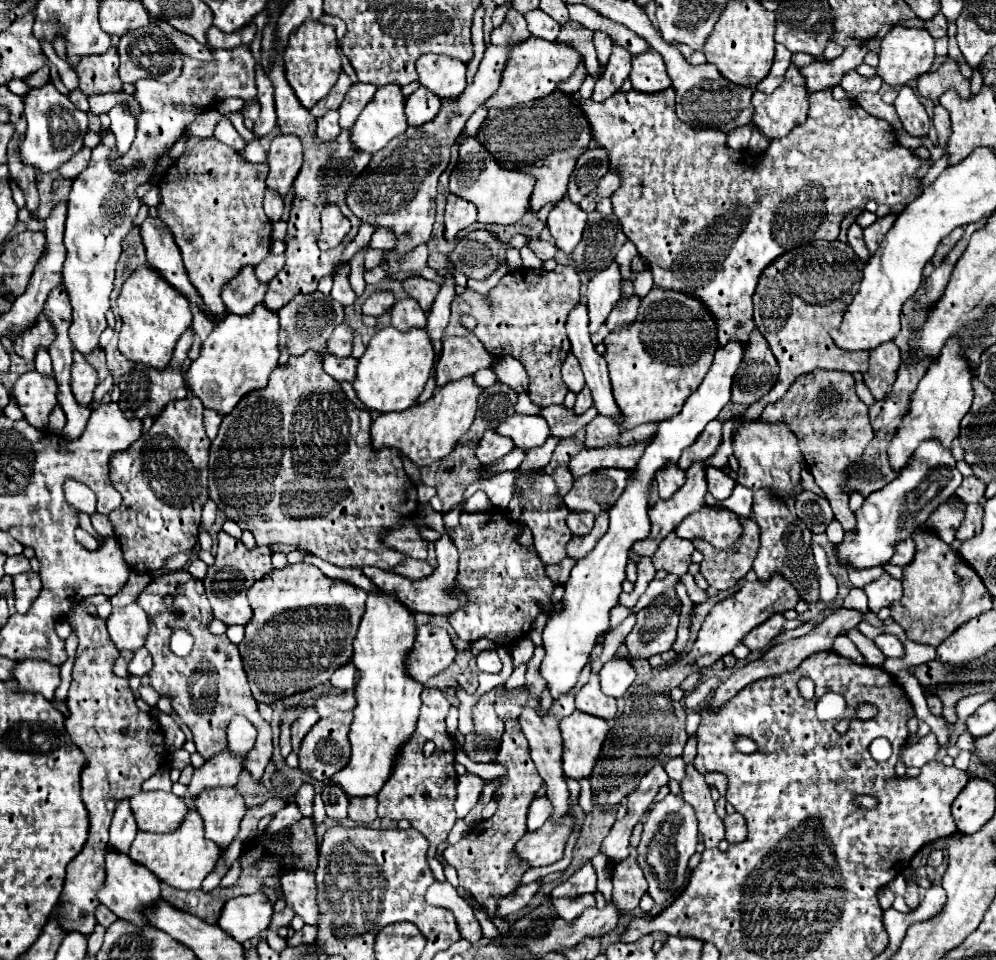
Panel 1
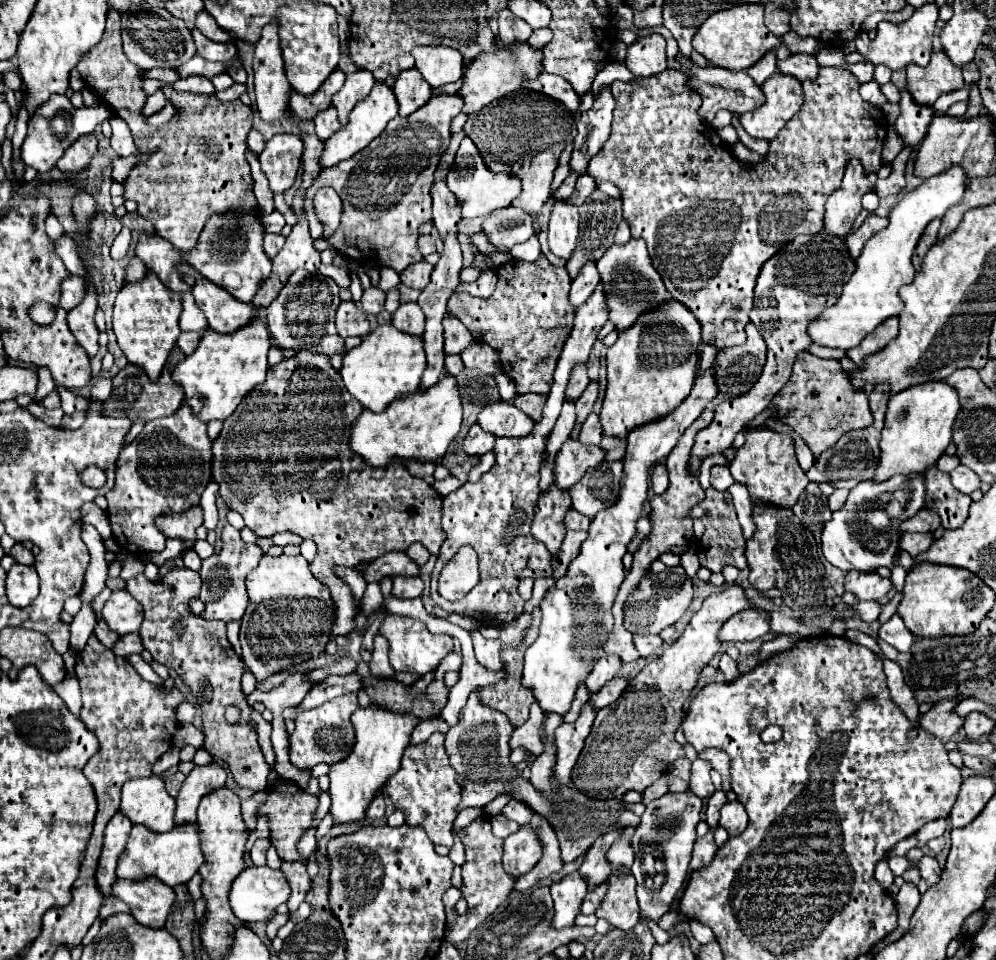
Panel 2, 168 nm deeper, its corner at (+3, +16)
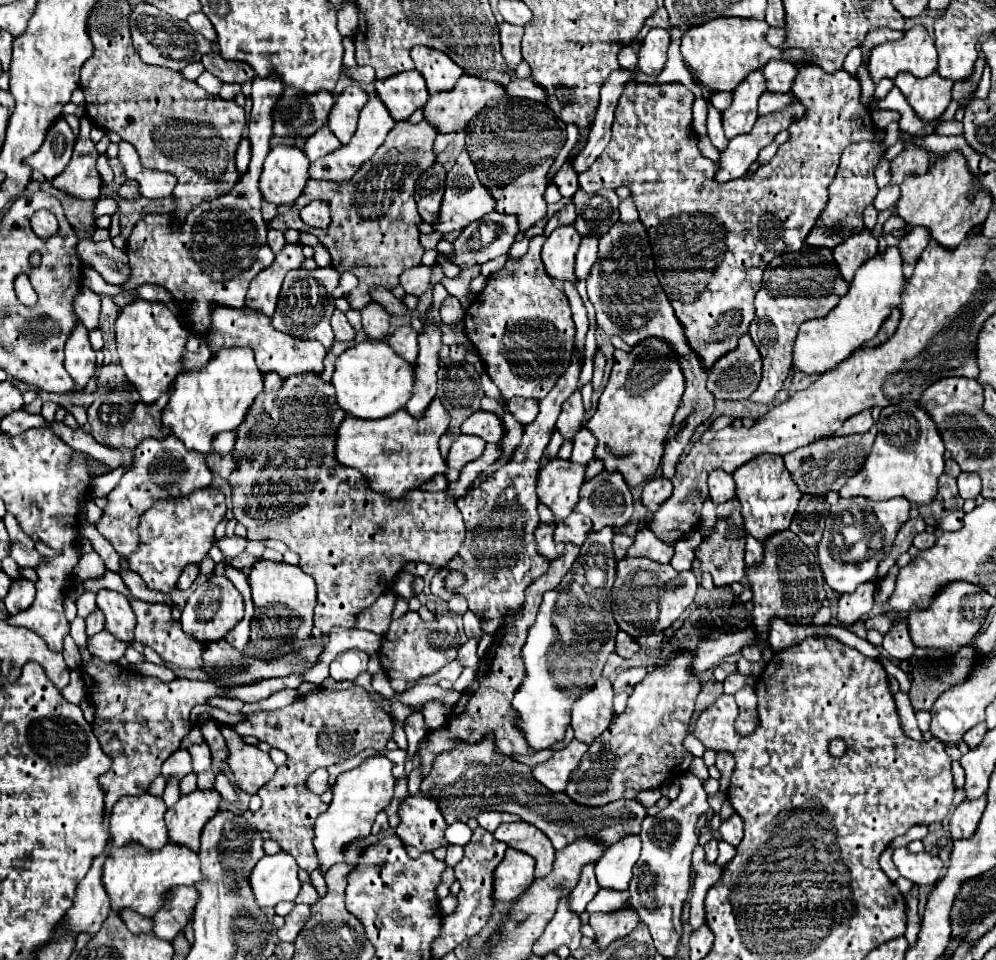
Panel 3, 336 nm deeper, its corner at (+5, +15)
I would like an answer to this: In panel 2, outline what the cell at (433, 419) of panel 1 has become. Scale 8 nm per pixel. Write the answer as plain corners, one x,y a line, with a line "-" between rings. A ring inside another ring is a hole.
445,374
433,388
425,392
415,392
397,400
385,412
375,414
363,410
351,428
351,452
361,456
373,468
387,468
393,460
409,462
437,462
447,452
449,444
455,440
461,428
461,398
457,382
451,374

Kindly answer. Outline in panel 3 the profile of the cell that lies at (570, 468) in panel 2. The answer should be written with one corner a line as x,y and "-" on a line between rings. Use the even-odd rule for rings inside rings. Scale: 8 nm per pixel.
559,457
551,459
547,465
541,467
539,481
537,481
537,495
539,495
541,503
545,503
553,511
555,521
565,519
573,511
573,507
577,505
579,489
585,481
585,469
587,469
587,465
575,465
569,459
559,459

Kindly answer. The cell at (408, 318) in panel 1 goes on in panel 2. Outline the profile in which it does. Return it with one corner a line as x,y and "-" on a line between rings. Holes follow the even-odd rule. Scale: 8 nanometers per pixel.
407,302
401,304
397,308
397,312
393,314
393,322
391,322
397,330
411,334
411,336
423,336
423,324
425,324
425,316
421,312
421,308
415,306
415,302

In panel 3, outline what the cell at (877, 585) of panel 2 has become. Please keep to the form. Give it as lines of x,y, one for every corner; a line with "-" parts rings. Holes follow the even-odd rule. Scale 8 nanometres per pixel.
871,581
859,585
859,589
855,589
853,593
843,593
839,599
837,621
845,627
861,621
873,609
873,595
875,595
875,583

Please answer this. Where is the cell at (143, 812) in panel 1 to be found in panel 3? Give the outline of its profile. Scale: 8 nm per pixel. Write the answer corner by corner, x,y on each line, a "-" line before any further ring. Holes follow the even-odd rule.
143,793
139,797
121,797
115,803
111,817
109,817
109,825
111,825
109,831
111,831
113,843
119,847
119,845
125,845
127,841
137,841
147,849
161,849
167,843
167,827
163,821
165,811
167,807
163,799
151,793

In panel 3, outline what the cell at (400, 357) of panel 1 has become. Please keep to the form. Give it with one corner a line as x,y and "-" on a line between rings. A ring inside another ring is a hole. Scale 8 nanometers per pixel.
365,339
337,357
331,383
337,391
337,403
347,415
361,419
381,419
407,405
415,385
415,365
403,361
403,357
399,357
385,339

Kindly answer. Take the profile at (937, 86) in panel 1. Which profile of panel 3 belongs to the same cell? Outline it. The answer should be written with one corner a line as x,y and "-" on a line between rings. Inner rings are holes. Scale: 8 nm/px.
899,73
895,77
895,87
901,89
913,111
923,121
937,119
947,105
951,103
951,87
953,81
939,77
939,73
931,73
925,79
919,79
911,73

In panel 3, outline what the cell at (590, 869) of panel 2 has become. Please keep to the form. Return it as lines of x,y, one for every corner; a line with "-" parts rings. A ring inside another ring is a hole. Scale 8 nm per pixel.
585,865
581,871
581,879
577,883
577,887
571,893
571,911
575,911
577,915
585,911
585,905
597,895
599,891
599,883
595,881
595,873
593,873
595,865

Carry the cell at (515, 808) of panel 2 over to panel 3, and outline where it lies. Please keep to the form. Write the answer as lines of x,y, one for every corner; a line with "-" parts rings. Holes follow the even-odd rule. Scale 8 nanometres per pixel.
479,813
477,823
487,829
487,831
495,831
499,823
511,823
511,821
519,821
519,817
511,815
511,813

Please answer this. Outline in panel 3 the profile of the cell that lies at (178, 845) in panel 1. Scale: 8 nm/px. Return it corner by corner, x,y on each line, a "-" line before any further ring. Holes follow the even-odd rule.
135,843
113,847
109,859
103,865
103,885
109,893
113,913
127,907
143,917
151,917
163,907
165,893
171,887
195,885
199,879
201,879
201,869
199,869
197,853
191,853
189,849
183,849
173,843
167,843
159,851
151,851
151,849
147,851
143,849
143,845
139,847

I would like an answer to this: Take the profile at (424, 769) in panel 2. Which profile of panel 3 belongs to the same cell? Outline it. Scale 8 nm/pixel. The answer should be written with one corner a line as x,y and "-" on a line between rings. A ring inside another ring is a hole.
423,791
407,795
399,803
399,817
401,823
395,831
407,845
411,857
417,857
423,851
433,851
445,845
443,831
447,823
435,797
427,797
427,793

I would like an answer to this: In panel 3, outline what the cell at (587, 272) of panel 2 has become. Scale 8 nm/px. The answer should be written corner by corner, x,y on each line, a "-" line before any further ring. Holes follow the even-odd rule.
583,237
579,253
577,253
577,263
575,263
577,281
585,281
587,275
591,275
591,267
595,265
595,261
597,261
597,239

